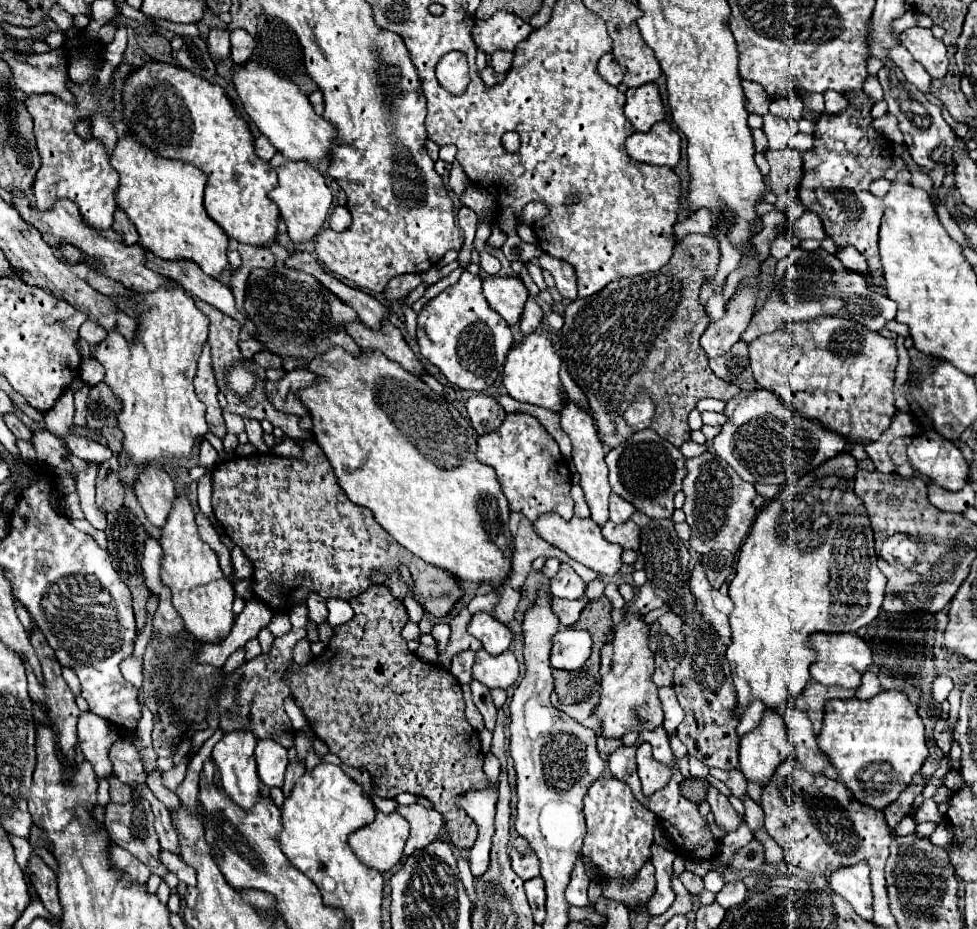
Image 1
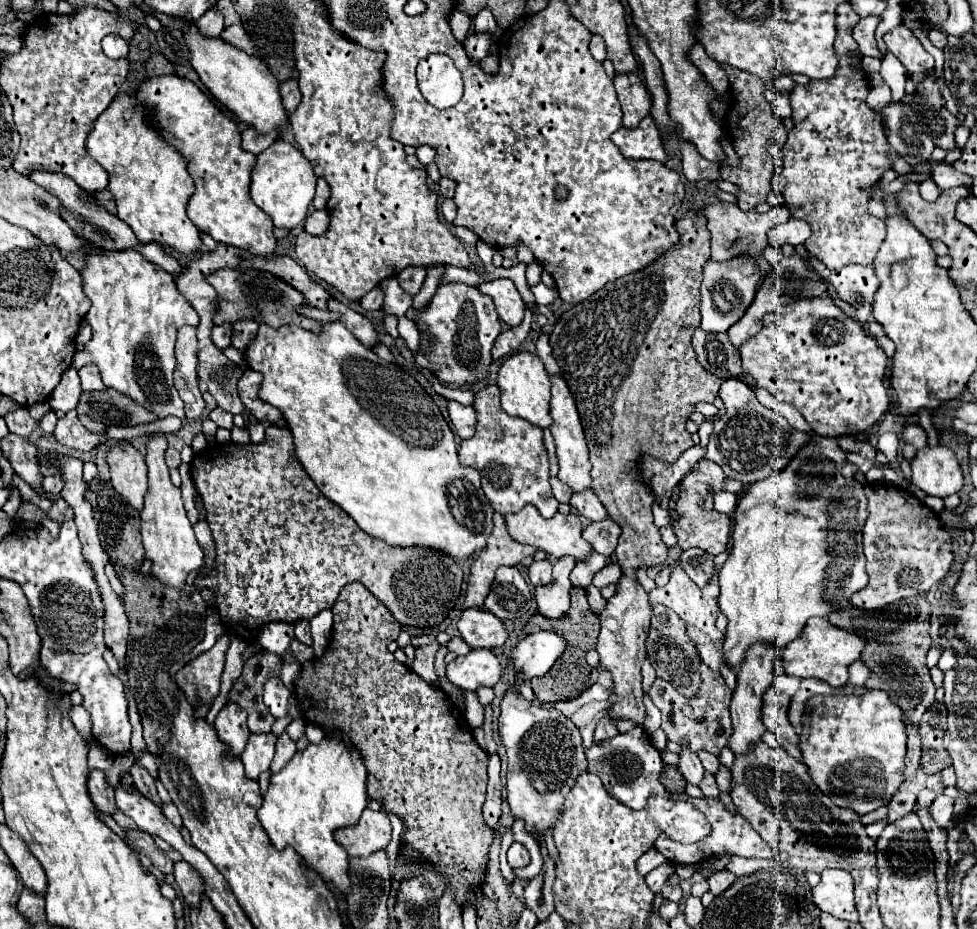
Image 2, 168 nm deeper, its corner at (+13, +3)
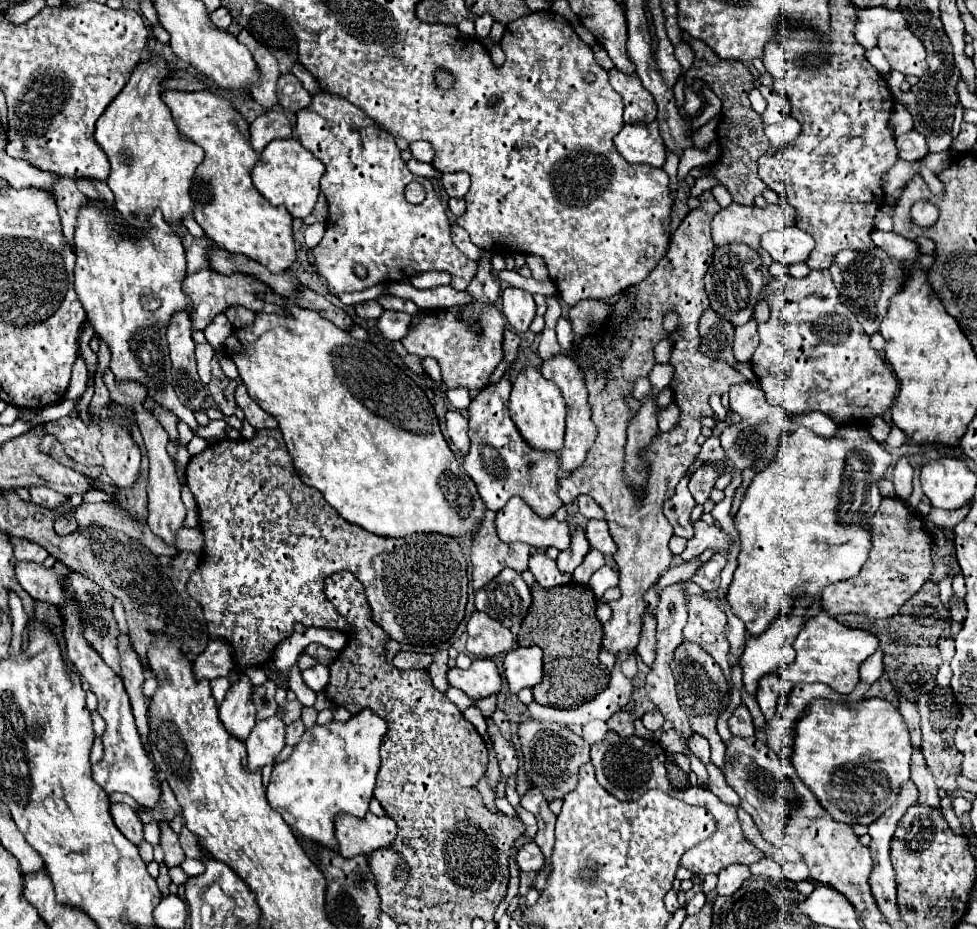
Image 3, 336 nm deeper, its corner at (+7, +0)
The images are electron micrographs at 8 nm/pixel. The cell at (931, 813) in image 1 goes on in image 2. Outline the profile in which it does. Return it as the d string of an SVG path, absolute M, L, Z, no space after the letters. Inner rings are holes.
M898 790L894 794L894 798L890 800L890 804L888 804L888 816L886 816L886 820L894 822L894 820L906 816L914 808L914 804L916 804L916 796L912 792Z

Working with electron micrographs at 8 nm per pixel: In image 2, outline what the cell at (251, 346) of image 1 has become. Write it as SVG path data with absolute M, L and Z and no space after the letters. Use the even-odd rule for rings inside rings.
M230 324L214 326L214 328L212 328L212 342L214 342L220 350L228 348L230 342L232 342L232 326L230 326Z

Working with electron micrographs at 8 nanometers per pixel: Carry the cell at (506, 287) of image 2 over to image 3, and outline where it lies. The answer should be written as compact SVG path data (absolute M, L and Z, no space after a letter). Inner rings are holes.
M506 287L502 291L502 313L516 333L528 331L534 315L536 315L536 303L530 293L514 287Z

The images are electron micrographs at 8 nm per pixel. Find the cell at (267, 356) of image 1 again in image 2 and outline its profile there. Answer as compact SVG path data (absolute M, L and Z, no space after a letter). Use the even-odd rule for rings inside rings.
M238 320L238 324L232 324L232 330L232 346L246 350L246 344L250 344L250 340L256 336L254 332L258 330L258 324L254 324L254 320Z

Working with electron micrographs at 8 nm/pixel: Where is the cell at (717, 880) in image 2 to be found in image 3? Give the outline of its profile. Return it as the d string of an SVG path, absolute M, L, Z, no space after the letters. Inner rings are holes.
M730 865L718 873L718 895L732 895L746 879L750 877L750 871L746 865Z

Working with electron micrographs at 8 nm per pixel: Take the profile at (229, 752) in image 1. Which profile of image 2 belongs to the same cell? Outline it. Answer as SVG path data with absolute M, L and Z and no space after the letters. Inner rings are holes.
M228 702L216 716L214 728L218 732L218 738L230 746L230 752L234 756L240 756L250 736L250 730L246 726L246 710L234 702Z

